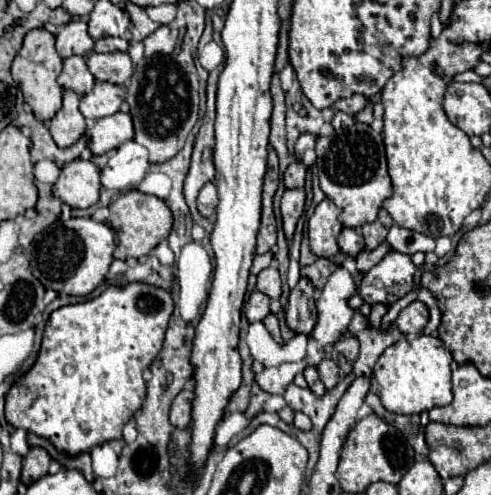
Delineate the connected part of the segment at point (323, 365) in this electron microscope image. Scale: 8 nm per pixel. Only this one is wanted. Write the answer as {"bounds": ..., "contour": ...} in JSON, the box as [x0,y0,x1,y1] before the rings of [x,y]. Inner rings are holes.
{"bounds":[318,359,340,389],"contour":[[[322,359],[318,365],[318,375],[326,389],[332,389],[340,381],[340,369],[332,359]]]}

